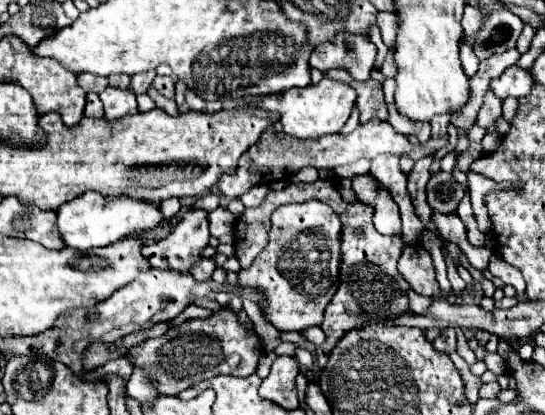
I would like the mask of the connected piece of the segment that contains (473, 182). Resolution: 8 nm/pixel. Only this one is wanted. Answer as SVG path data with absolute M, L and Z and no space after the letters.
M467 171L467 183L469 183L469 191L471 191L471 205L473 205L473 213L477 217L479 227L487 233L491 229L491 219L487 215L487 207L485 207L485 195L489 191L499 189L499 183L493 183L491 179L485 179L483 175L475 173L475 171Z

